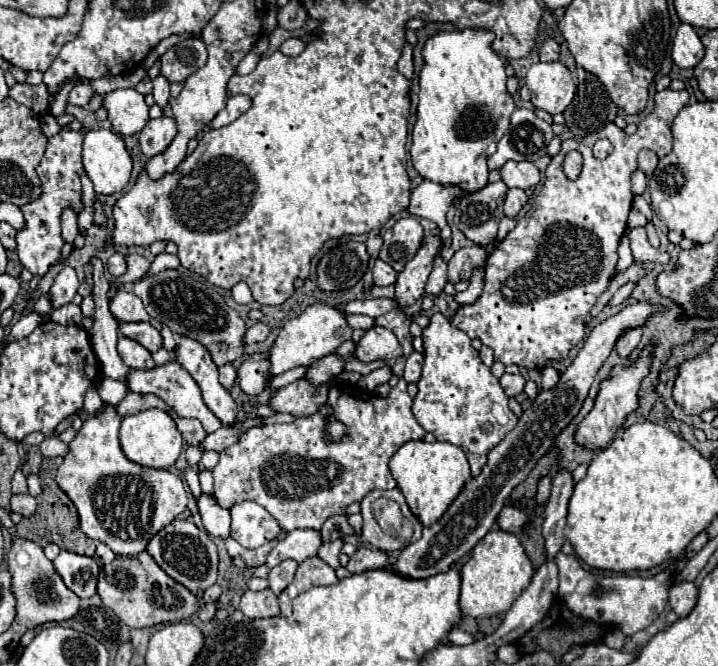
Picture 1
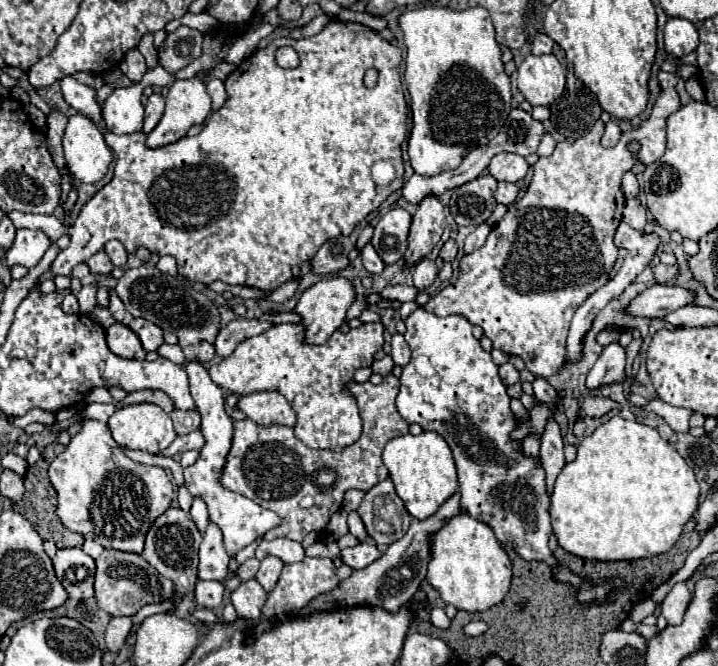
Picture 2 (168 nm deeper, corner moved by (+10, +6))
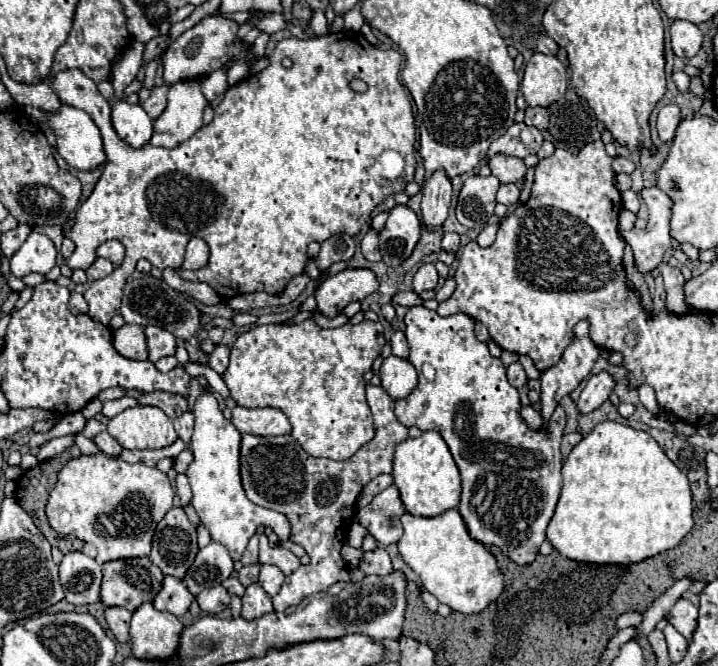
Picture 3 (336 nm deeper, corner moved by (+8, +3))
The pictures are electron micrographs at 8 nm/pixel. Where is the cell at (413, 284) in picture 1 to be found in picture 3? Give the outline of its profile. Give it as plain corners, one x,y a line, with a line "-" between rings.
443,170
435,172
423,186
421,200
421,220
427,230
435,232
447,220
447,210
451,204
451,182

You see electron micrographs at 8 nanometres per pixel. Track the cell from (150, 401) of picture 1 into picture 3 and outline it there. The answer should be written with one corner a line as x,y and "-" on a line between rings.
149,392
149,394
141,394
137,398
139,404
147,404
147,406
157,406
161,408
169,418
177,418
179,414
187,412
187,400
183,396
177,394
169,394
169,392

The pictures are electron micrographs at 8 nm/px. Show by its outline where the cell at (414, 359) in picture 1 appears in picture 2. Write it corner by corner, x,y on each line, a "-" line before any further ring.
395,333
393,339
391,339
391,357
393,357
395,365
401,365
401,367
405,367
409,363
409,359
411,359
411,349
405,343
401,333

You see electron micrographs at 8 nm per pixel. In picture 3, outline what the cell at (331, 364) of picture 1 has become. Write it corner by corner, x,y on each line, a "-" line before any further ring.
305,320
293,326
285,324
257,326
249,332
243,332
235,340
231,348
229,366
223,372
223,380
231,392
231,398
235,398
239,406
247,408
273,406
283,410
293,426
291,436
311,456
349,460
375,434
373,416
365,400
363,374
371,370
371,364
381,354
383,346
385,346
383,326
381,322
371,322
371,320
363,320
357,326
347,322
341,328
327,328
327,330
319,328
313,320

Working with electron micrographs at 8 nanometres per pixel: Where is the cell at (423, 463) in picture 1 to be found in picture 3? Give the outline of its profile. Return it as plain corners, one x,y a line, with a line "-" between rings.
423,432
419,438
407,438
395,448
393,478
401,492
405,510
413,516
439,516
459,506
461,480
455,460
439,432

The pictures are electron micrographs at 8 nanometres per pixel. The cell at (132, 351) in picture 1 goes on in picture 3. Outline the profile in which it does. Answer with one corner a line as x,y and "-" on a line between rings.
125,324
119,330
113,330
113,346
125,358
147,360
147,344
145,344
143,326

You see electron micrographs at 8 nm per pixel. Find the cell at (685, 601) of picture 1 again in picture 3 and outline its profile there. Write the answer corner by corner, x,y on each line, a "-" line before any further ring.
679,598
675,602
675,606
669,612
667,622
679,632
683,634
687,640
691,640
691,634
697,626
697,606
685,598

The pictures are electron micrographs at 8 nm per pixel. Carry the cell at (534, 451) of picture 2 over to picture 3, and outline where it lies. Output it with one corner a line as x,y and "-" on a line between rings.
523,406
521,408
521,418
529,424
531,430
539,430
541,428
541,414
537,410
533,410
531,406

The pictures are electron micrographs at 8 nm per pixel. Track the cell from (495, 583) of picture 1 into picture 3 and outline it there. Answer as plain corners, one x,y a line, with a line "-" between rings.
453,508
433,518
417,518
405,512
401,522
405,532
399,540
399,554
421,578
423,588
441,604
461,614
477,614
501,596
503,572
489,548
471,538
459,510

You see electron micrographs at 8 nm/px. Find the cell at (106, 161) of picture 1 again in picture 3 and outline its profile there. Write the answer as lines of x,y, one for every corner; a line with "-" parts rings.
63,104
57,114
49,114
49,112
43,112
43,110
39,110
39,108
31,108
31,106
25,108
25,114
27,114
27,118
29,118
31,122
41,120
41,126
53,128
53,132
55,132
55,136
57,136
57,152
61,154
61,158
63,158
71,168
83,170
83,172
91,172
91,170
95,170
97,166
105,164
107,154
105,154
105,148
103,148
101,132
99,132
99,128
95,126
95,122
89,118
87,112

